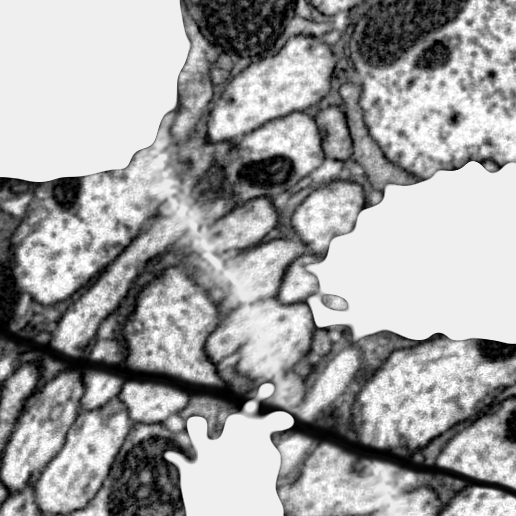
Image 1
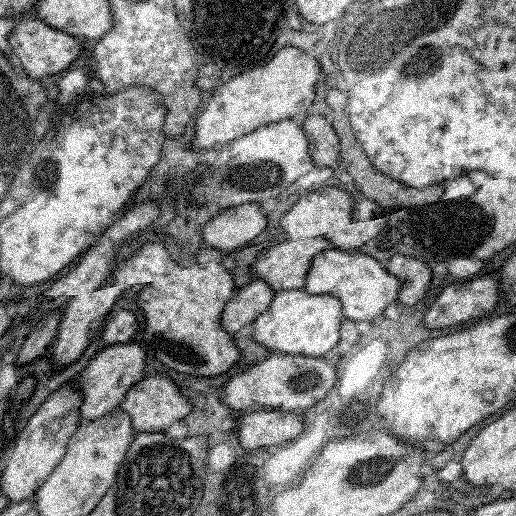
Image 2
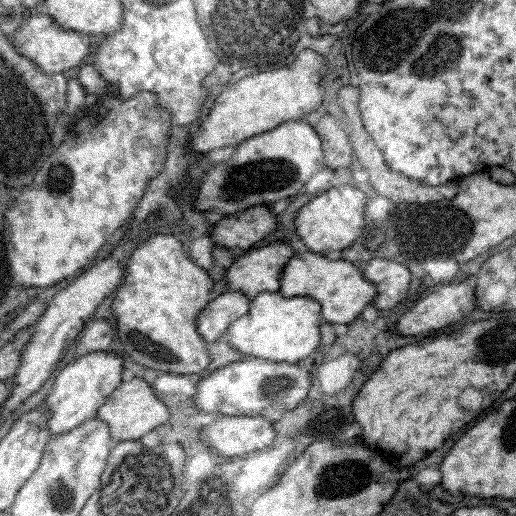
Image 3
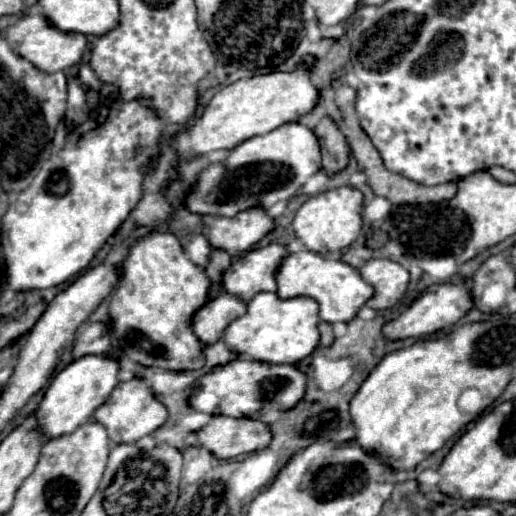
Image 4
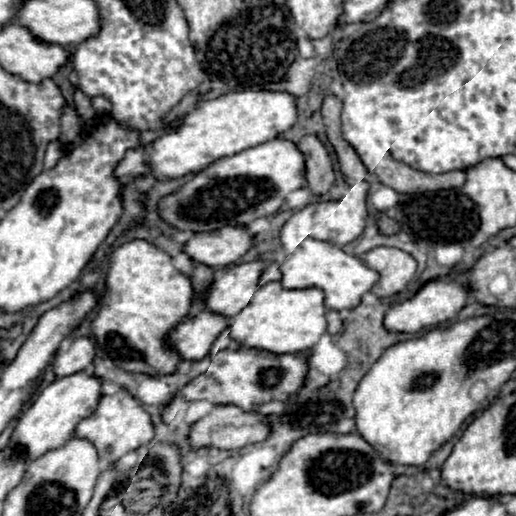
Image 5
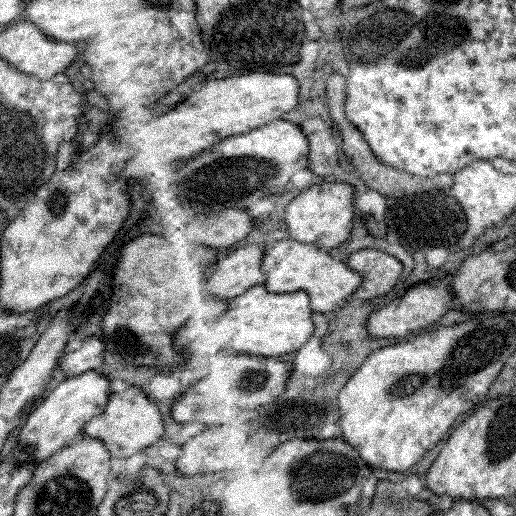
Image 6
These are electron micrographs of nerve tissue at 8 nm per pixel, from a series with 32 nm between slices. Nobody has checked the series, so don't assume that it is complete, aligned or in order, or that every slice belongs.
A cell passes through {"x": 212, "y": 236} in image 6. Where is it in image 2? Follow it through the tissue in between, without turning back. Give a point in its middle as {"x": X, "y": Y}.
{"x": 239, "y": 226}

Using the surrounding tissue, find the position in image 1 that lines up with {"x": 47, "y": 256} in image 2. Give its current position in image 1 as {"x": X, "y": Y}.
{"x": 65, "y": 277}

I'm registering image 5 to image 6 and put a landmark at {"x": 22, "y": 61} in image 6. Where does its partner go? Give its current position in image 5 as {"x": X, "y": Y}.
{"x": 9, "y": 64}

